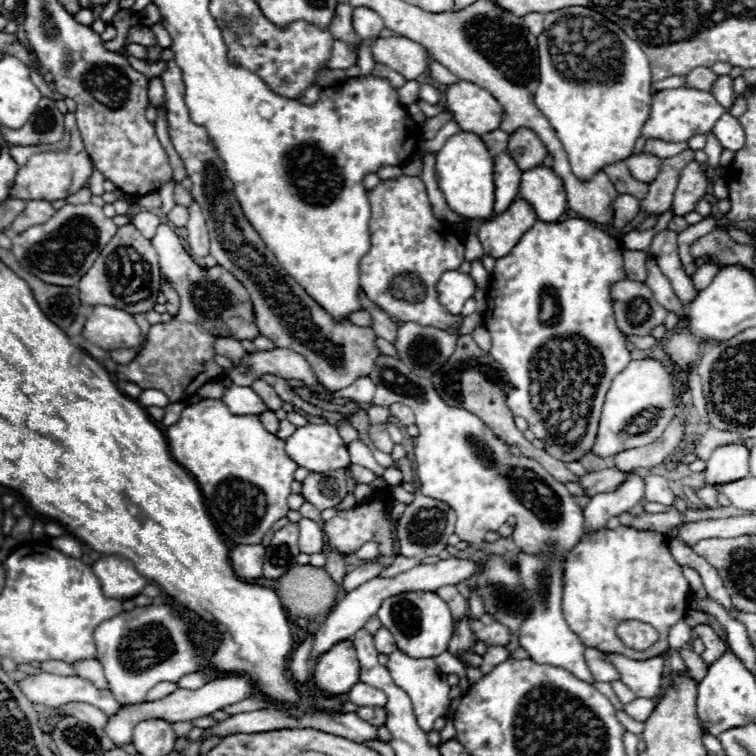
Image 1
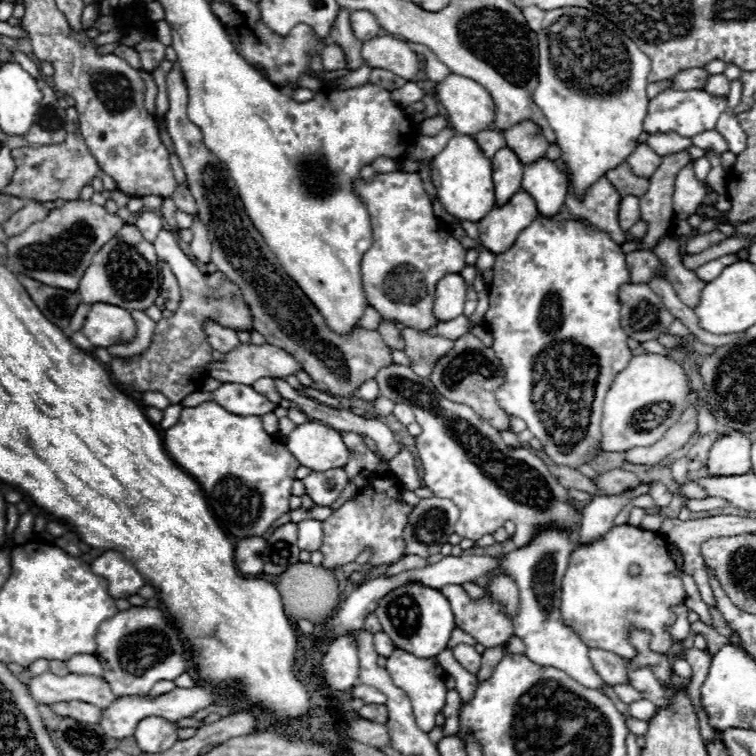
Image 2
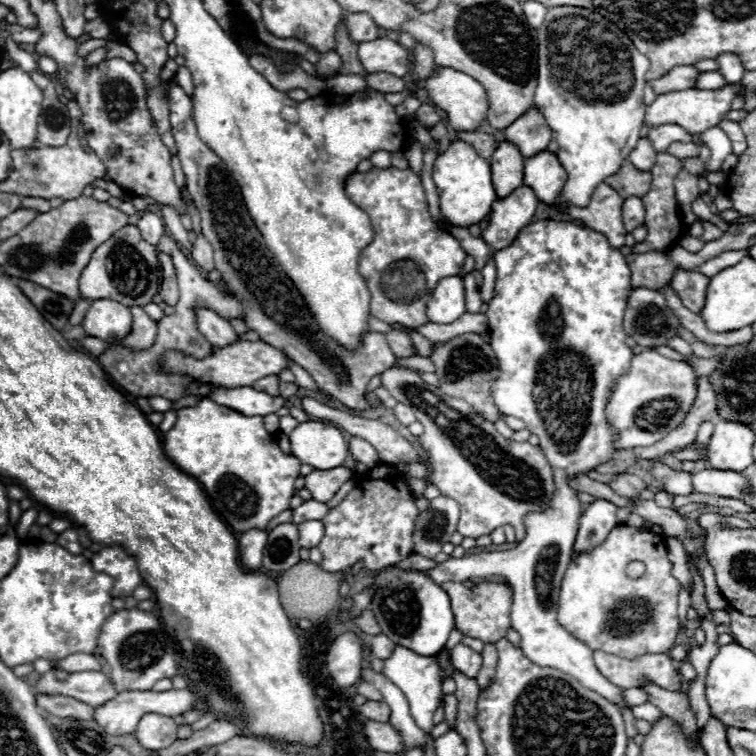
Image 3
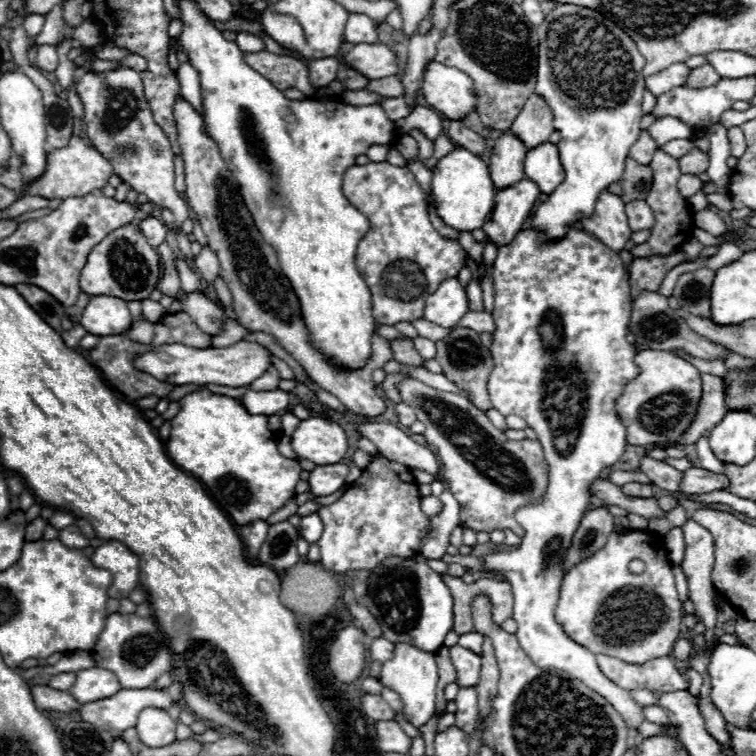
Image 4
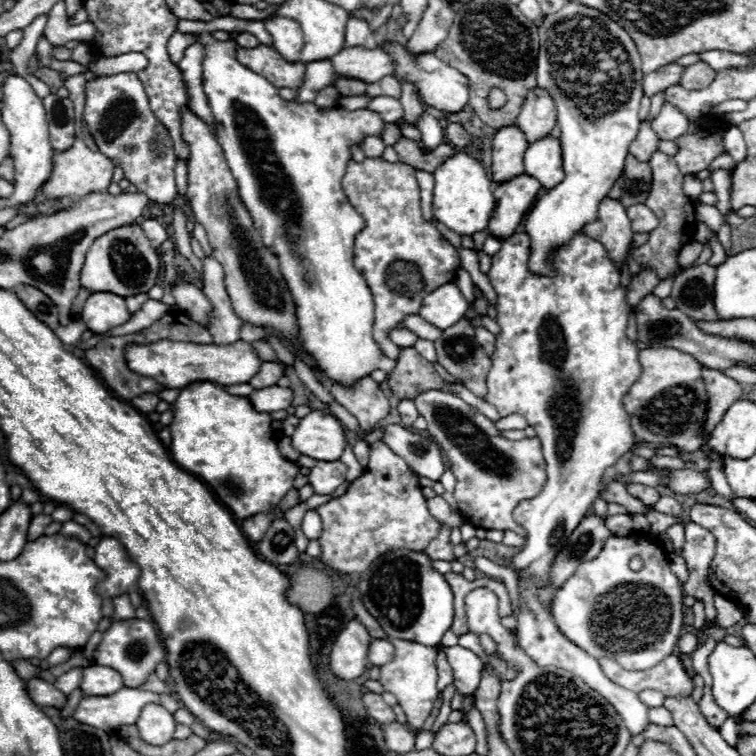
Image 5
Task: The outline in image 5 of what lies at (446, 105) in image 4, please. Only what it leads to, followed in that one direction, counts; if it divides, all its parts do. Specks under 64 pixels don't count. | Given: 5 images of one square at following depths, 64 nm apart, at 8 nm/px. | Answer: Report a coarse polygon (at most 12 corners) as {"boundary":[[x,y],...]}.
{"boundary":[[398,44],[396,78],[410,78],[424,104],[460,112],[470,100],[468,78],[434,54],[416,60]]}

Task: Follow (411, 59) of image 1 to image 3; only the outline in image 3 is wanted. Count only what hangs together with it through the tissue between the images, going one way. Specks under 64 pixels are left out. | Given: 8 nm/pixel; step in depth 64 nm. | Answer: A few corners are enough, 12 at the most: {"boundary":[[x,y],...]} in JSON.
{"boundary":[[388,38],[358,44],[368,74],[410,72],[408,50]]}

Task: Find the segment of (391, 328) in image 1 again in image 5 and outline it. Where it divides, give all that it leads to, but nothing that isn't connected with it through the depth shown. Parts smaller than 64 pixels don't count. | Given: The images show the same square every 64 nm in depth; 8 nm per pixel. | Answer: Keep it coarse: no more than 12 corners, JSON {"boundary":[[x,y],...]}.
{"boundary":[[414,346],[400,348],[388,388],[398,400],[418,388],[446,390]]}

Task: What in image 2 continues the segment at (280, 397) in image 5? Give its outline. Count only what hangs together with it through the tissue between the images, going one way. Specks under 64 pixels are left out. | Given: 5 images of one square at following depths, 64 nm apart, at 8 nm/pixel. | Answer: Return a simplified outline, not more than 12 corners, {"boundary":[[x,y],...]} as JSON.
{"boundary":[[222,384],[214,394],[194,392],[180,404],[216,400],[238,416],[276,408],[254,388]]}

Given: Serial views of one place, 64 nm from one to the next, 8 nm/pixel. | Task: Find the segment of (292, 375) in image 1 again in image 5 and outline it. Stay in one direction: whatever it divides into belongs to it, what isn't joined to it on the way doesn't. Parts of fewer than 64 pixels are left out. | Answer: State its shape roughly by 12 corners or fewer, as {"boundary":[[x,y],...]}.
{"boundary":[[160,340],[126,362],[166,388],[250,382],[264,360],[234,346]]}

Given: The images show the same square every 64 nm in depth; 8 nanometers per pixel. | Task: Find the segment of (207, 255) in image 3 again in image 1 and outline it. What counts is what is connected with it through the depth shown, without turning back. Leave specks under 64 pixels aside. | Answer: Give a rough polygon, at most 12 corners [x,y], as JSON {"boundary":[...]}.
{"boundary":[[196,200],[188,206],[188,244],[198,256],[208,254],[208,230]]}

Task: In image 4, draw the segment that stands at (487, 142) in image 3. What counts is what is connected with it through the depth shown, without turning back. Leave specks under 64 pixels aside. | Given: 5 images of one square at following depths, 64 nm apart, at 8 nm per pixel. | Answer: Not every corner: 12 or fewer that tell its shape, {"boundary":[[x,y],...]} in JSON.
{"boundary":[[450,122],[448,136],[454,144],[470,152],[484,154],[486,140],[464,128]]}

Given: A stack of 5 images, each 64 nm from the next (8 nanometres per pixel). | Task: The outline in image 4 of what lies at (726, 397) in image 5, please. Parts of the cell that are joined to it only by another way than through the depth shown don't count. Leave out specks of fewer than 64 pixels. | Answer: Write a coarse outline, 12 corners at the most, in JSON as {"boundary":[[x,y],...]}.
{"boundary":[[702,374],[692,424],[670,446],[694,444],[726,414],[722,378]]}

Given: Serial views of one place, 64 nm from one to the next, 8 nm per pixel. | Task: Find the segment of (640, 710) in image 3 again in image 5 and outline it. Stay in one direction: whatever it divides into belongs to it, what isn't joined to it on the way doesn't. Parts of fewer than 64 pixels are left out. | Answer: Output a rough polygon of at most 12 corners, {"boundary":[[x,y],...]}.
{"boundary":[[648,708],[650,722],[672,726],[672,714],[666,708]]}

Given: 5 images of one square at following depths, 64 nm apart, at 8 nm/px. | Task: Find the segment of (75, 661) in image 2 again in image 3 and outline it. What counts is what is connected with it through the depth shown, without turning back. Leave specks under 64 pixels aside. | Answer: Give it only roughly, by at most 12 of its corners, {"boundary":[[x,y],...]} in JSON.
{"boundary":[[70,654],[60,660],[66,672],[100,670],[92,654]]}

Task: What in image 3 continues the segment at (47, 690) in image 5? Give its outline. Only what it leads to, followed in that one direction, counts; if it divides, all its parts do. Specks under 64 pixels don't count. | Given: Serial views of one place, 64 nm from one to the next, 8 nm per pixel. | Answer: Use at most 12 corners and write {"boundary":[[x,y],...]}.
{"boundary":[[36,696],[42,710],[60,718],[94,720],[94,708],[66,696]]}

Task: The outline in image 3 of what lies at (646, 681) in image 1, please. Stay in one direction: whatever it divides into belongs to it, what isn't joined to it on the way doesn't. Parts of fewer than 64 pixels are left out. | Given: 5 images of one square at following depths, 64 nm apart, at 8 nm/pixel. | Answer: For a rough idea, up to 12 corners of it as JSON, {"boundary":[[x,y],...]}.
{"boundary":[[652,682],[640,688],[662,714],[674,718],[688,736],[698,734],[696,716],[684,692]]}

